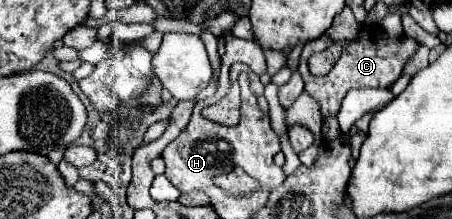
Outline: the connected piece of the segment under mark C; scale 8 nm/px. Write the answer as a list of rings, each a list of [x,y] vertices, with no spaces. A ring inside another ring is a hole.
[[[361,25],[355,39],[343,47],[343,53],[341,53],[339,61],[335,63],[333,71],[325,77],[313,77],[307,67],[309,55],[323,51],[331,43],[333,43],[333,39],[327,35],[323,35],[321,39],[315,39],[313,43],[307,43],[301,51],[301,63],[299,63],[299,73],[305,81],[305,91],[309,91],[309,95],[313,95],[313,99],[319,101],[319,111],[321,111],[323,121],[329,117],[335,117],[339,113],[341,101],[347,95],[347,91],[361,89],[361,87],[391,87],[401,77],[405,63],[419,49],[419,43],[407,35],[389,37],[381,25]]]

